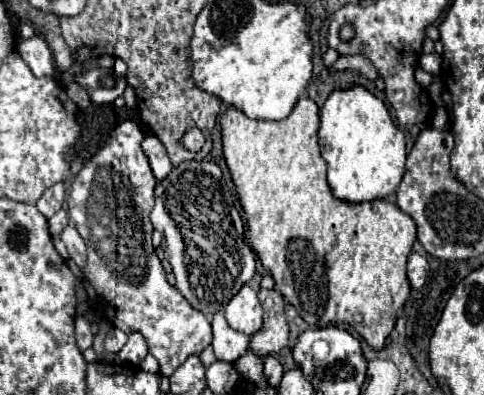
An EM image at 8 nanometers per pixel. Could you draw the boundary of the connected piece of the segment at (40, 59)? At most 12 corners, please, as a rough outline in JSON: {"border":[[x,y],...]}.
{"border":[[43,37],[21,39],[17,53],[35,77],[53,73],[53,55]]}

